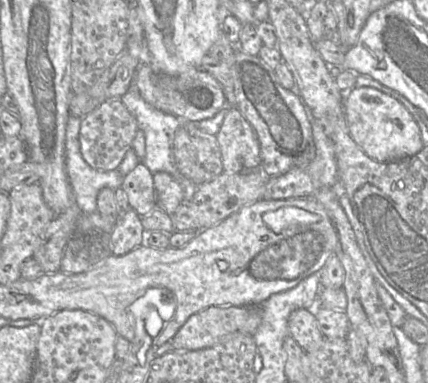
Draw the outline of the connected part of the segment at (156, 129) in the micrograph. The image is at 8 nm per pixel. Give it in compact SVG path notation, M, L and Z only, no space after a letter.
M132 87L126 94L121 96L120 98L115 98L115 99L120 99L121 102L126 106L127 110L133 115L133 117L136 120L137 127L139 130L143 131L145 134L145 156L142 159L142 161L139 161L139 163L143 163L153 174L157 172L166 172L170 174L172 177L176 179L177 182L180 183L180 185L183 187L185 191L185 200L190 199L191 195L193 192L196 190L198 187L195 185L192 181L184 177L177 169L173 157L173 152L172 152L172 142L174 135L176 131L184 124L189 123L175 115L165 113L159 109L156 109L155 107L151 106L147 102L144 101L144 99L141 97L139 92L136 90L135 87Z

